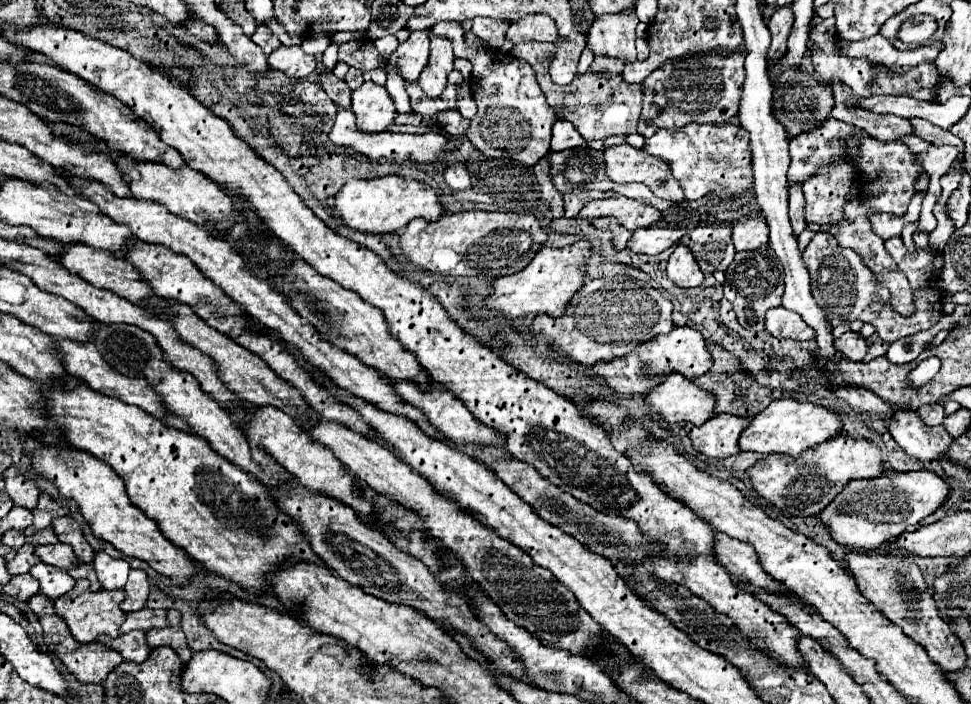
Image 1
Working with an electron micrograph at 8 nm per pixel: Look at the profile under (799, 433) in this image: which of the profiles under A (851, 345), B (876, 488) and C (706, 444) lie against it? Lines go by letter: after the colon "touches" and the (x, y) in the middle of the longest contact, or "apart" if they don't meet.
A: apart
B: apart
C: touches (740, 434)

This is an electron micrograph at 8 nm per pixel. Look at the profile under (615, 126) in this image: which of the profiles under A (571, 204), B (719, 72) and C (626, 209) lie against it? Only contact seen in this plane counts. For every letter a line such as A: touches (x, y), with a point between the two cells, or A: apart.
A: apart
B: touches (640, 107)
C: apart

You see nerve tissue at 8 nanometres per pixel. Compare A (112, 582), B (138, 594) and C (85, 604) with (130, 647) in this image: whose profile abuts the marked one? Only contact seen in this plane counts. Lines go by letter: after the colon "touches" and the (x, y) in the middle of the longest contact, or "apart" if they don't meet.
A: apart
B: apart
C: touches (107, 635)

